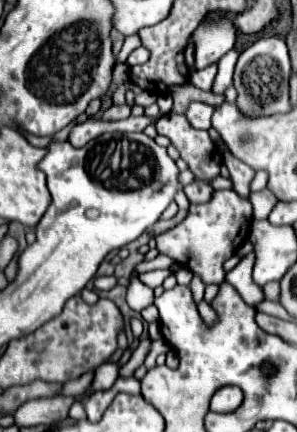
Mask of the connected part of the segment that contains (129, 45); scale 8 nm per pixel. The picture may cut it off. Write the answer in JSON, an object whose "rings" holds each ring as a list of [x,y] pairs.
{"rings":[[[132,35],[132,37],[126,37],[126,41],[124,41],[124,47],[122,47],[122,51],[118,53],[118,59],[124,63],[126,61],[126,57],[136,49],[140,45],[140,37],[138,35]]]}

